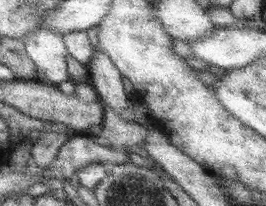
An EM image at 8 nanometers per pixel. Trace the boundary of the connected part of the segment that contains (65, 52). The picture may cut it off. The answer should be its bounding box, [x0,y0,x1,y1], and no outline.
[26,27,71,85]

